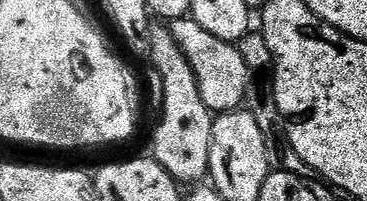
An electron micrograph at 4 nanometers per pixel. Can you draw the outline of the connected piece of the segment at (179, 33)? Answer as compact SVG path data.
M191 17L172 21L170 30L190 69L194 71L194 77L198 81L198 93L202 93L202 101L208 106L209 111L223 113L237 110L243 104L240 102L248 95L248 78L250 78L246 61L242 61L239 46L214 37L213 33L208 33Z

